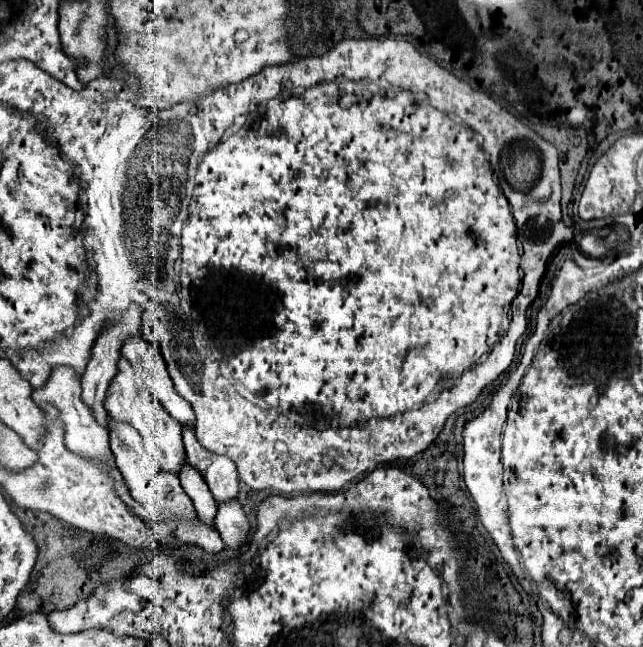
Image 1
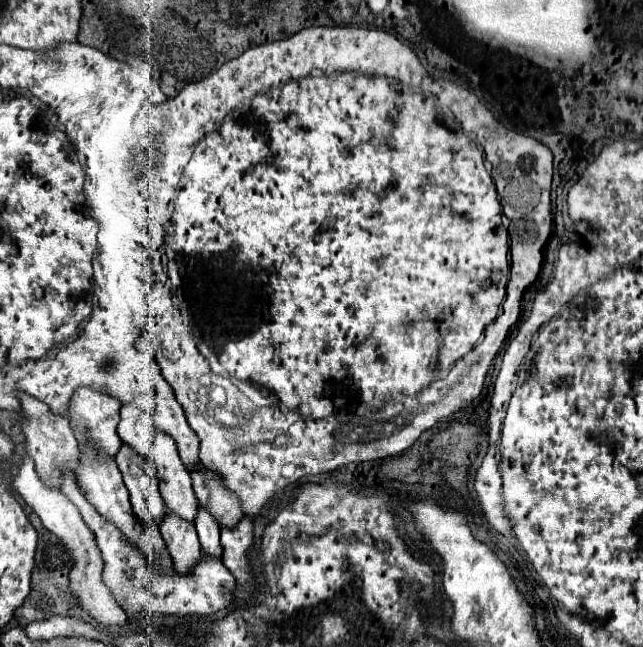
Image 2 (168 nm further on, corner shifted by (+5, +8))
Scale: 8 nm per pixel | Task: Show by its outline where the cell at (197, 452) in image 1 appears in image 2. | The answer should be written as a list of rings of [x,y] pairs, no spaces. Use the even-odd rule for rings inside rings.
[[[203,466],[199,472],[191,472],[191,478],[199,506],[207,510],[221,528],[235,528],[235,524],[243,518],[239,498],[231,494],[217,480],[217,476],[207,472]]]

